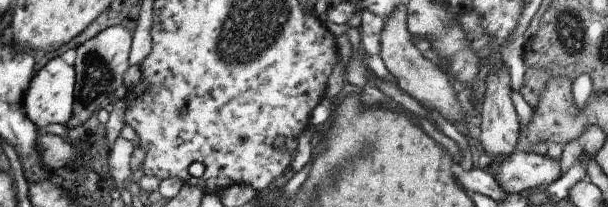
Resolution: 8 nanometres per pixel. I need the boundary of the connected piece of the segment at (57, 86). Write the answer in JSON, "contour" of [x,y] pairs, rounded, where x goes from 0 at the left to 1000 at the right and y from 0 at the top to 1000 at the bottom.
{"contour":[[[90,271],[53,362],[36,478],[39,551],[66,628],[74,604],[105,604],[117,556],[120,435],[122,333]]]}

